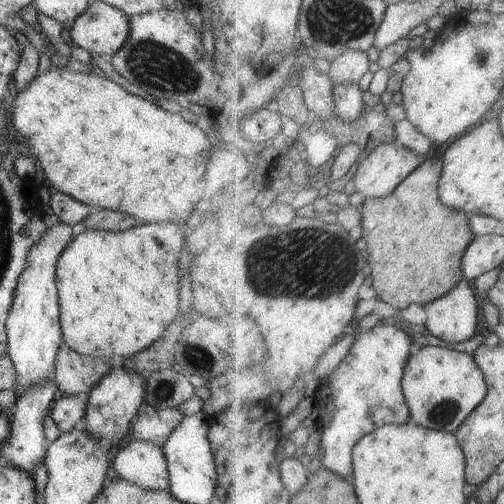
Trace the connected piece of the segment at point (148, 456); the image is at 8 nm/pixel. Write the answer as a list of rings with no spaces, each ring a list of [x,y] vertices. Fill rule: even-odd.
[[[134,440],[114,456],[112,468],[123,480],[138,487],[169,491],[167,463],[159,445]]]

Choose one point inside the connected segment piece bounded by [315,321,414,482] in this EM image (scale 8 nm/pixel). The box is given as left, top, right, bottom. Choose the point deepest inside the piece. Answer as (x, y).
(367, 389)

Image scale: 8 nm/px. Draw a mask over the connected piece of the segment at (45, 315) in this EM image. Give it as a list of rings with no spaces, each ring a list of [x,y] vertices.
[[[60,222],[52,228],[47,228],[46,233],[32,246],[28,256],[28,263],[25,265],[24,273],[21,273],[15,298],[5,323],[7,335],[7,356],[10,358],[16,374],[16,383],[13,392],[19,397],[29,392],[29,389],[36,389],[52,381],[55,374],[55,363],[58,350],[63,344],[61,327],[59,322],[59,301],[57,296],[56,270],[58,258],[62,255],[64,248],[68,246],[72,238],[72,226]]]

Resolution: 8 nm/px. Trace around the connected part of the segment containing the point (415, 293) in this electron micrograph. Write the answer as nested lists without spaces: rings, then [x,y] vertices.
[[[428,159],[390,196],[368,199],[362,206],[363,222],[366,226],[366,240],[370,244],[370,256],[374,266],[378,298],[397,310],[412,304],[424,306],[447,296],[466,277],[463,261],[468,248],[476,241],[477,235],[471,226],[471,216],[465,211],[448,207],[441,200],[440,184],[444,175],[445,160]]]

